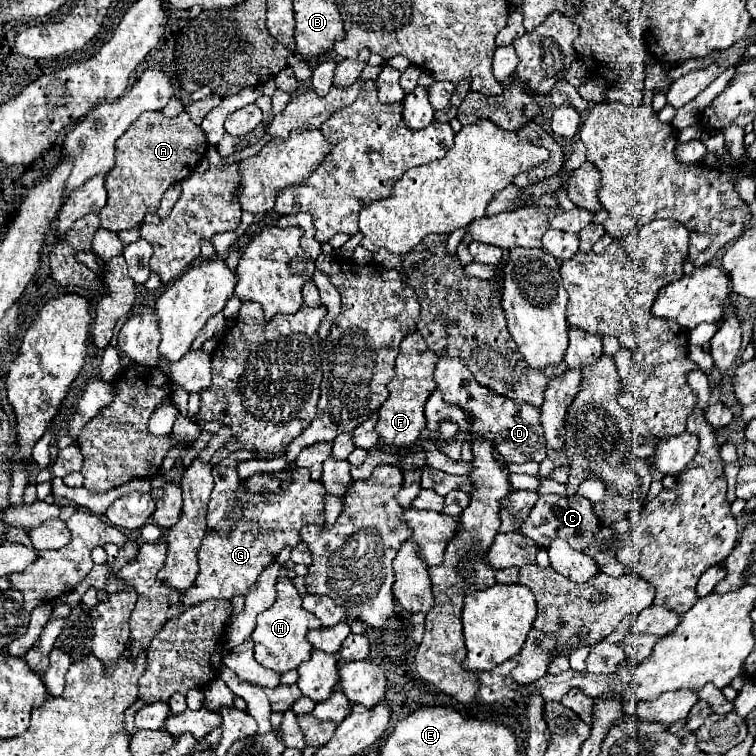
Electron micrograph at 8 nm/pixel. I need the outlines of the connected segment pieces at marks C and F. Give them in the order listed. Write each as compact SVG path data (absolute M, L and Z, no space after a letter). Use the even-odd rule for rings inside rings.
M539 495L535 507L531 509L529 517L521 525L521 533L529 539L533 539L539 547L549 547L549 543L557 537L569 541L573 549L585 551L595 537L595 531L599 531L599 519L593 513L593 505L585 497L559 497L559 495Z
M419 331L407 335L401 341L397 363L395 363L395 377L389 381L389 397L379 409L379 421L375 425L377 435L383 439L383 443L393 447L411 447L417 443L421 431L425 429L425 417L423 417L423 405L427 397L437 389L437 383L433 379L437 355L427 347L425 339L419 335Z

